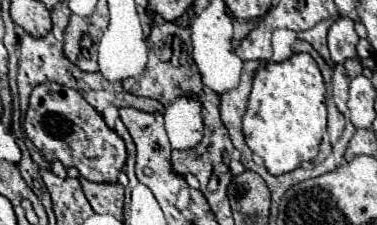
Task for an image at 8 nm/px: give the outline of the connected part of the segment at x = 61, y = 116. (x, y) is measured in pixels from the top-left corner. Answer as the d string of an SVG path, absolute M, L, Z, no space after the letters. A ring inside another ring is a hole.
M59 83L37 85L29 97L23 129L45 159L51 155L51 159L59 159L63 167L79 169L81 177L87 181L117 183L117 177L127 159L125 143L105 125L103 117L95 113L87 101L83 101L79 91L67 89Z

